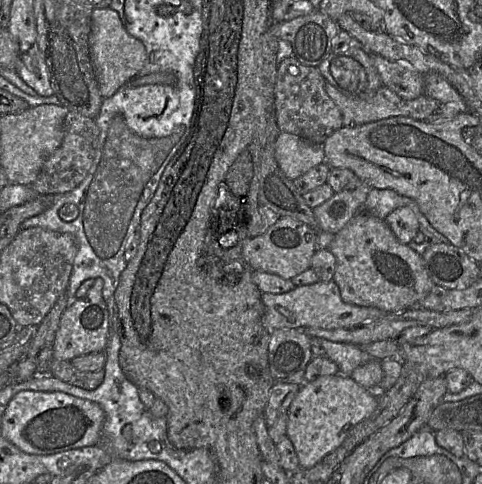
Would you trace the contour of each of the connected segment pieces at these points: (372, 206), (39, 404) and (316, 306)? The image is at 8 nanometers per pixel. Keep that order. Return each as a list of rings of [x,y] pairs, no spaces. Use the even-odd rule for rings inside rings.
[[[371,188],[361,211],[384,220],[388,214],[400,207],[409,207],[415,214],[420,229],[431,233],[436,238],[437,243],[449,243],[448,239],[432,227],[426,217],[421,214],[418,205],[412,199],[401,196],[393,190]]]
[[[21,391],[6,405],[1,420],[2,436],[22,452],[51,455],[98,445],[105,414],[99,404],[64,392]]]
[[[334,280],[328,282],[318,281],[310,285],[297,286],[289,292],[280,294],[262,293],[261,300],[264,305],[261,322],[269,332],[282,328],[351,328],[382,318],[387,314],[387,312],[379,308],[358,306],[344,302],[341,298],[339,287]]]

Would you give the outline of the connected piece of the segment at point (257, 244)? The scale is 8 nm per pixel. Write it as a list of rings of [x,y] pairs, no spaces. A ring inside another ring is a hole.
[[[280,217],[267,231],[247,238],[242,245],[242,257],[253,271],[275,274],[291,280],[311,268],[311,259],[316,252],[316,230],[290,217]]]

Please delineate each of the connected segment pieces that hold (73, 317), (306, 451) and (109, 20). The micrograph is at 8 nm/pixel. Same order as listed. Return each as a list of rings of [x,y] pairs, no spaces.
[[[96,278],[88,293],[80,299],[70,301],[61,316],[56,332],[53,359],[67,360],[95,352],[104,352],[109,336],[110,317],[103,299],[104,281]]]
[[[335,374],[303,382],[288,408],[287,436],[294,446],[299,468],[310,468],[338,448],[353,427],[373,415],[378,397],[351,376]]]
[[[109,7],[93,9],[89,47],[99,92],[103,99],[115,94],[121,86],[139,73],[146,62],[146,49],[143,43],[126,31],[118,13]]]

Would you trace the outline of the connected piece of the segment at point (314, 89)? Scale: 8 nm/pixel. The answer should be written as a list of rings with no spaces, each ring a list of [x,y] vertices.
[[[294,56],[278,63],[274,117],[281,132],[296,135],[308,143],[322,145],[333,132],[343,127],[341,112],[326,94],[325,83],[316,66],[302,65]]]

